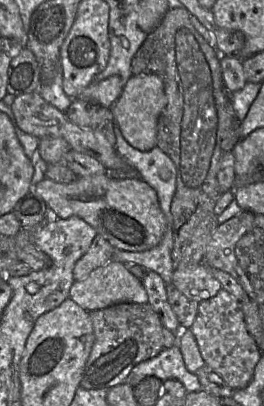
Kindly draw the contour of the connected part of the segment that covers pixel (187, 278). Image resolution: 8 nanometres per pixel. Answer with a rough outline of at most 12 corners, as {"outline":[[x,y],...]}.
{"outline":[[205,262],[175,268],[172,283],[189,300],[223,288]]}

